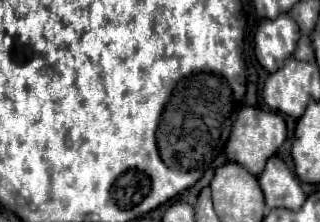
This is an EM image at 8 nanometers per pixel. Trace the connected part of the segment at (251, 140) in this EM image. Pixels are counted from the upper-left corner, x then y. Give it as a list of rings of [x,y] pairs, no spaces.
[[[243,106],[237,114],[237,120],[231,128],[231,136],[225,146],[225,154],[231,162],[241,164],[247,168],[253,176],[263,172],[265,162],[279,150],[279,146],[285,142],[285,120],[281,114],[271,110],[261,110],[255,106]]]

